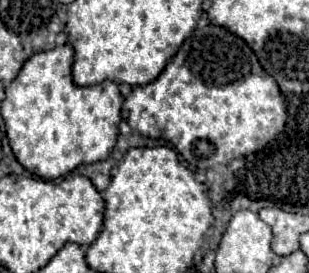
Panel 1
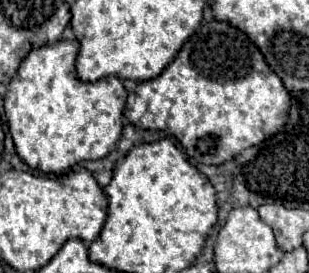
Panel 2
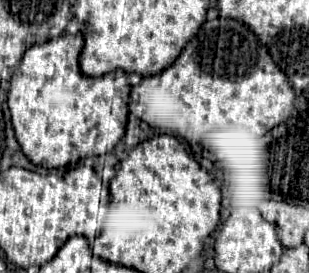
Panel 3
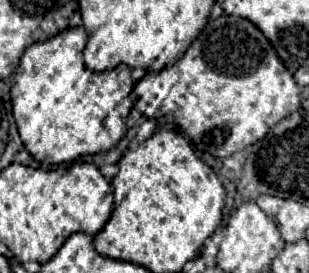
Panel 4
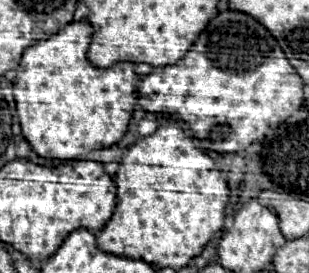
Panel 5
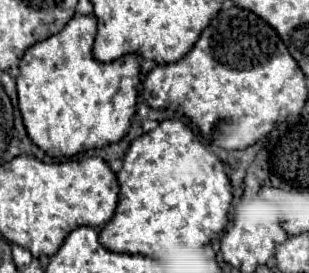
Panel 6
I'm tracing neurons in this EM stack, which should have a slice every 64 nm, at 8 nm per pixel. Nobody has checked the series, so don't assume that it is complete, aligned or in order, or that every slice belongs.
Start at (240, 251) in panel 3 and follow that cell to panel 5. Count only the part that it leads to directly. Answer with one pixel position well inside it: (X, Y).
(253, 240)

